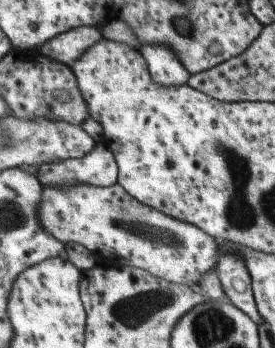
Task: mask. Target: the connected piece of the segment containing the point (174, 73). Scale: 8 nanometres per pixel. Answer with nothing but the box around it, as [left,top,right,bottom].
[141,45,191,87]

